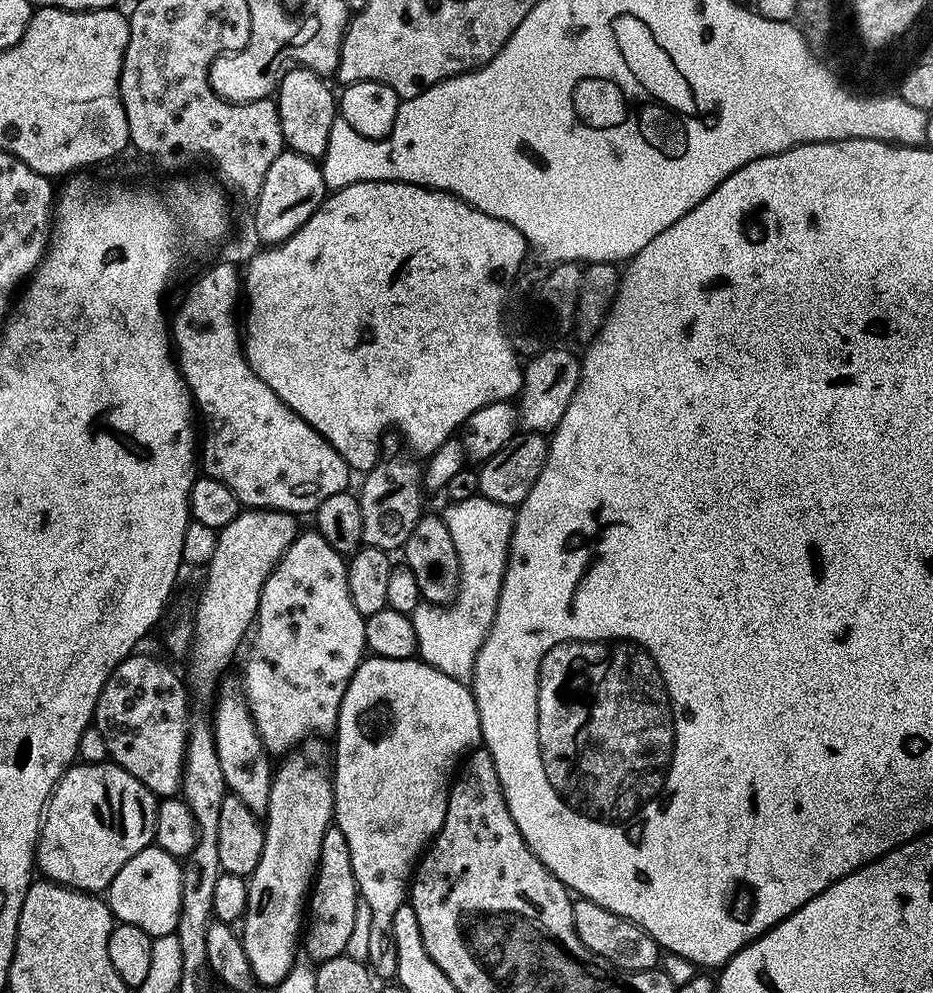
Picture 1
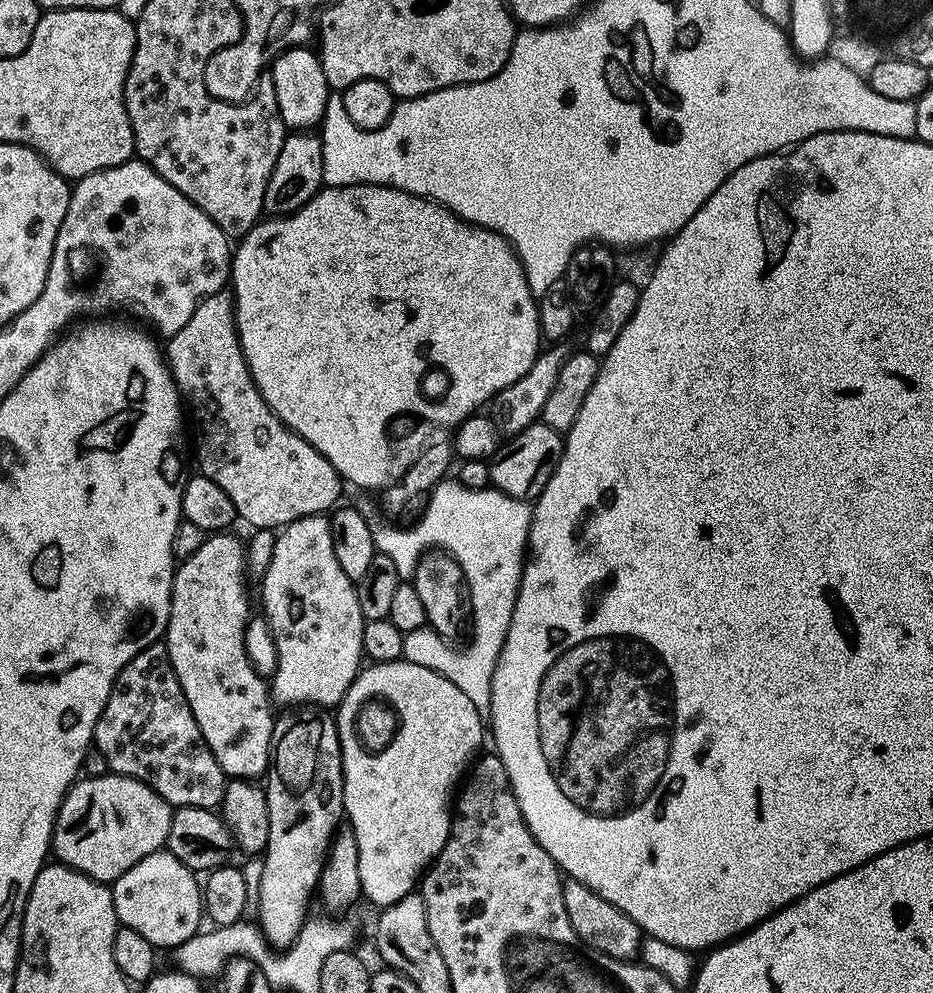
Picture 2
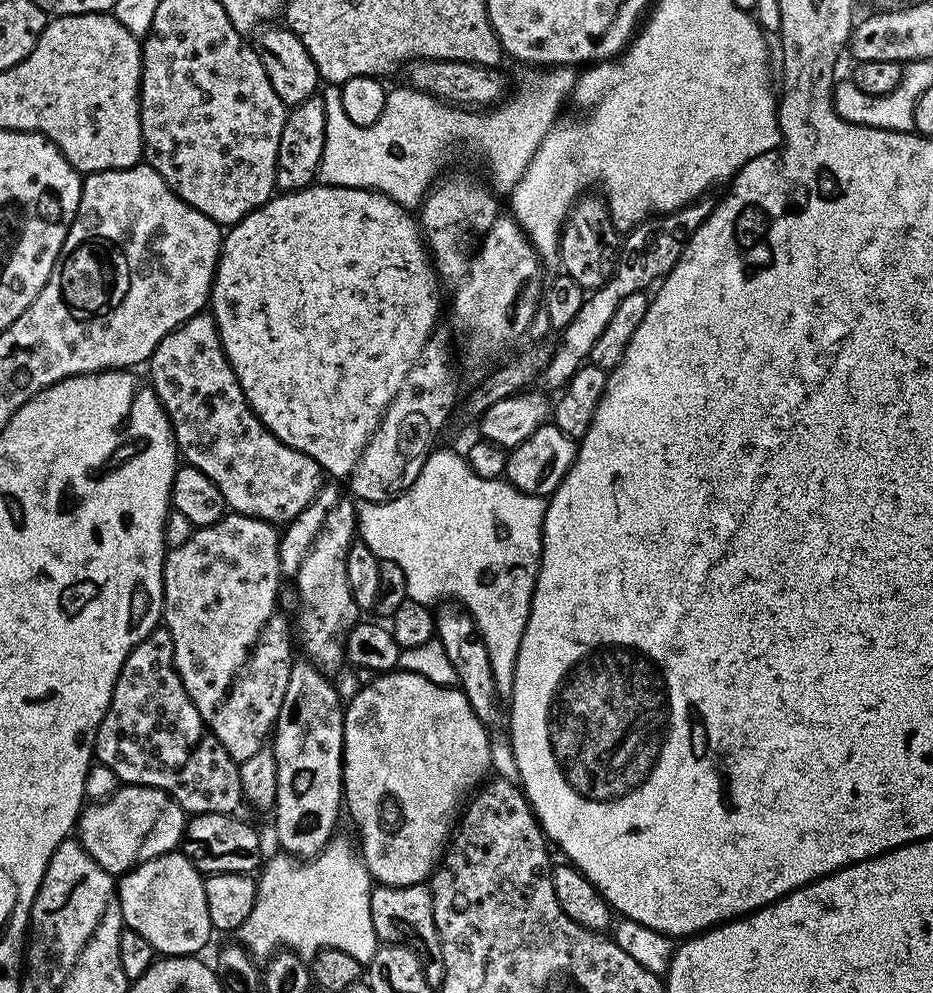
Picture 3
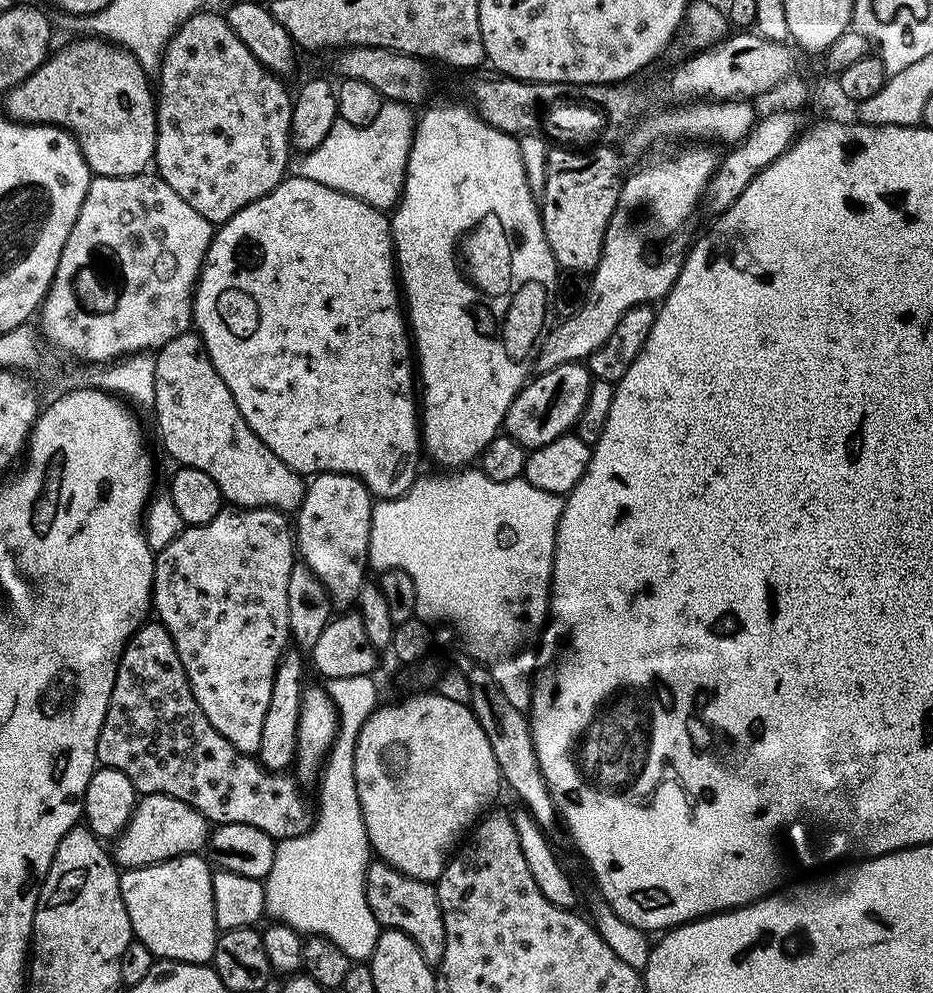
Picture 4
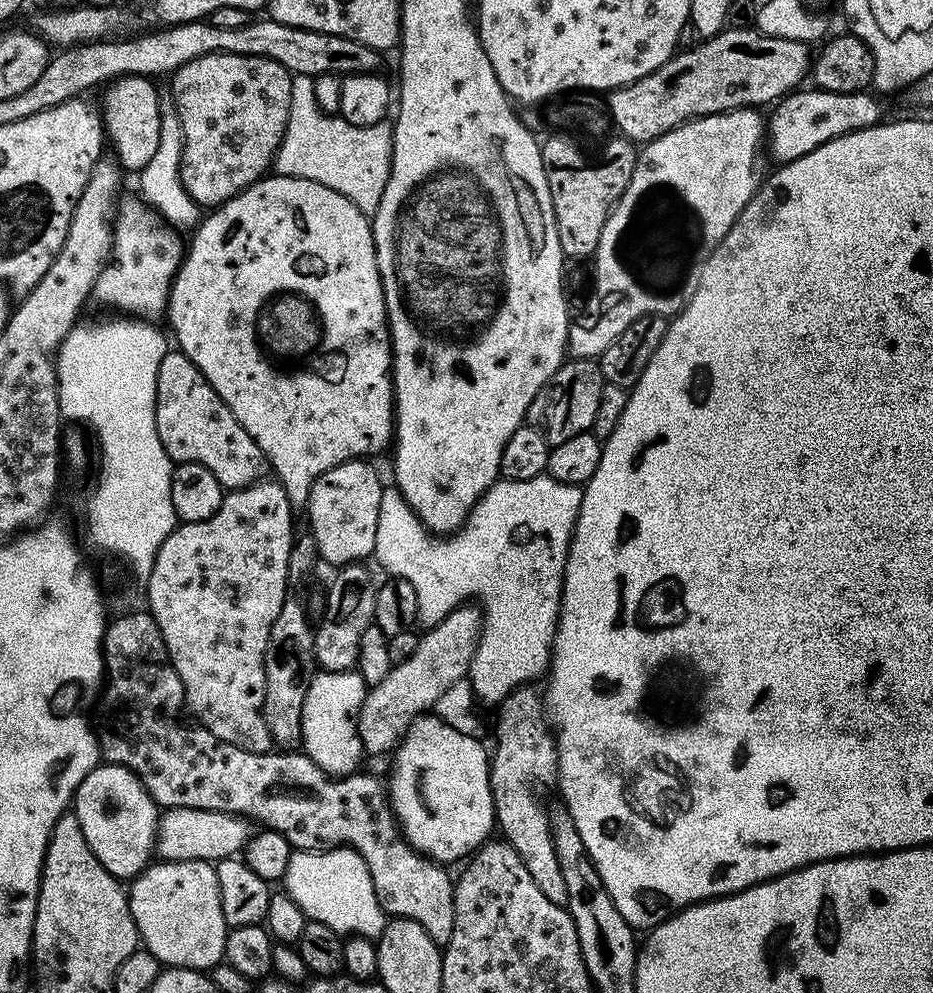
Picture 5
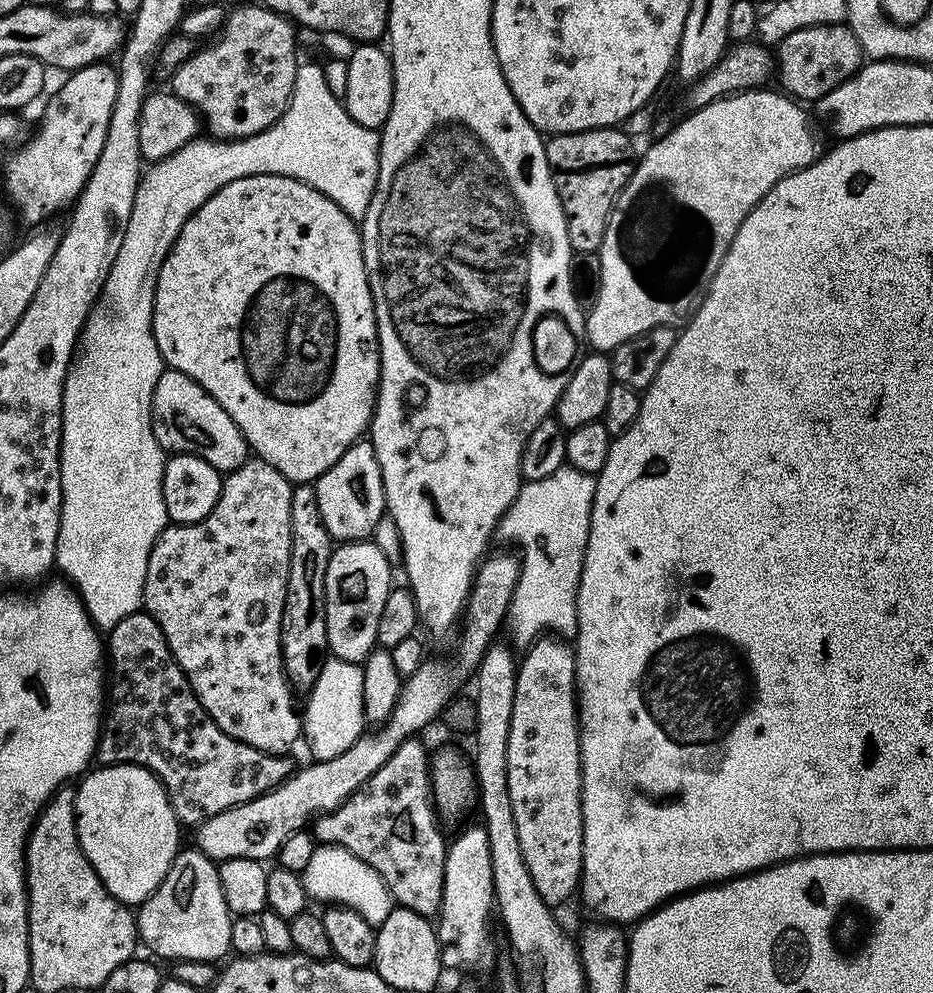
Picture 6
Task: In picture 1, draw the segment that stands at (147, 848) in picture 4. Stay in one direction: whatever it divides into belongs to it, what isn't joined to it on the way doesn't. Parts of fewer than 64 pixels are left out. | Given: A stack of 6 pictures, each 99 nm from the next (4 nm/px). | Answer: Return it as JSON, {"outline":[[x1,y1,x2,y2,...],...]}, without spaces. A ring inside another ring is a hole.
{"outline":[[73,763,64,769,56,789,52,791,40,824,40,837,34,844,34,864,39,875,53,884,65,884,80,892,100,894,107,890,112,880,126,866,126,862,138,850,150,844,150,813,158,800,148,787,117,764]]}

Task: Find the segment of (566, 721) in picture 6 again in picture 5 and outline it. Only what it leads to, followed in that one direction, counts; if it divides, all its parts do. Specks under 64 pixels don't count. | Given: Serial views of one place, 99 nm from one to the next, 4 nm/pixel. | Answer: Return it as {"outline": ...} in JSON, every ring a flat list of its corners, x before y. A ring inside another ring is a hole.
{"outline":[[535,687,517,689,503,701,500,721,496,728,496,752,491,753,492,797,496,811,496,823,503,839,522,858,534,886,550,898,550,902,567,905,566,881,562,878,562,866,558,864,558,854,552,841,550,812,540,801,536,788,543,780,555,777,558,772,556,738,550,727,550,720,544,717,544,704,536,697]]}

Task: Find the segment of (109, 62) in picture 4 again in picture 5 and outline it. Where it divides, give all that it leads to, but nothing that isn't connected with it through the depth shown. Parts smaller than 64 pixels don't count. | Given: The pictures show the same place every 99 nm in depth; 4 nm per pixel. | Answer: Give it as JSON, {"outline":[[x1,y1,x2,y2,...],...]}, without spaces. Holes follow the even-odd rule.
{"outline":[[122,76,111,81,103,90,104,108,102,104,102,121,106,133,107,143,113,148,115,159,121,169,139,170,154,158,154,150,158,150,158,138,161,136,161,124,159,122,159,91,153,81,147,76]]}

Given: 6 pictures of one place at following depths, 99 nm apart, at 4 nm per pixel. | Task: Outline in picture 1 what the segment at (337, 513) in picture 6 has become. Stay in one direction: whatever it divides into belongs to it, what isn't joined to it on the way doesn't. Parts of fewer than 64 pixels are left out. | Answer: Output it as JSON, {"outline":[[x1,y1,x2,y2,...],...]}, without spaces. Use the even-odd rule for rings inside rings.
{"outline":[[315,530,301,531,300,535,286,550,286,554,281,558,278,565,278,574,268,577,268,581,264,583,264,589,260,595,260,611,257,612,254,621,254,635,251,637,252,649,248,652,248,657,244,660,244,688,242,687,242,695,244,703,248,705,248,712,252,715,253,722,256,723,256,729,260,735,260,741,264,743,265,749,269,753,287,754,291,753,301,742,309,738,324,738,328,732,335,733,336,723,340,717,340,707,342,706,342,698,346,694,346,686,350,682,350,678,356,673,356,667,360,665,360,661,365,659,366,645,364,642,364,621,365,616,358,614,358,606,354,606,354,602,350,598,350,590,348,589,348,566,345,557,341,553,336,552,332,548,330,542,326,542,326,538,322,538,322,534]]}

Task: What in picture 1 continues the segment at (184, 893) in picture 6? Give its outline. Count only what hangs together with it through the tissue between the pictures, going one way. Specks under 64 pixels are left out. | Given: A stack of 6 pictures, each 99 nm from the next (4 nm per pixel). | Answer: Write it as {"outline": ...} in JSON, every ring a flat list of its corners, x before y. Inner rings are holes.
{"outline":[[149,846,138,850,118,870,112,884,106,890,106,903,112,910,113,917,119,923,138,926,147,936,158,937,175,933,176,918,180,911,182,898,181,861,166,854,166,850]]}

